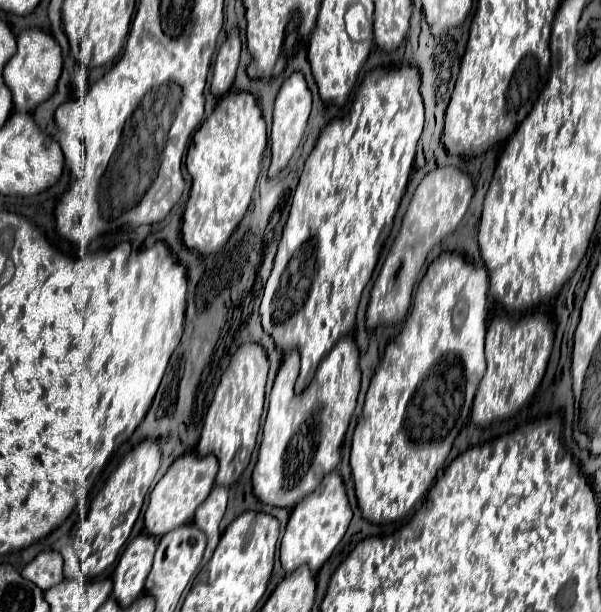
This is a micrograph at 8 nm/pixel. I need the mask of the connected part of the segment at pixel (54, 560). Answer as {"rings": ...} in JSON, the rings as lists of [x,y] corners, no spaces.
{"rings":[[[57,550],[39,552],[25,568],[23,578],[37,584],[41,590],[49,590],[51,586],[63,580],[63,558]]]}

